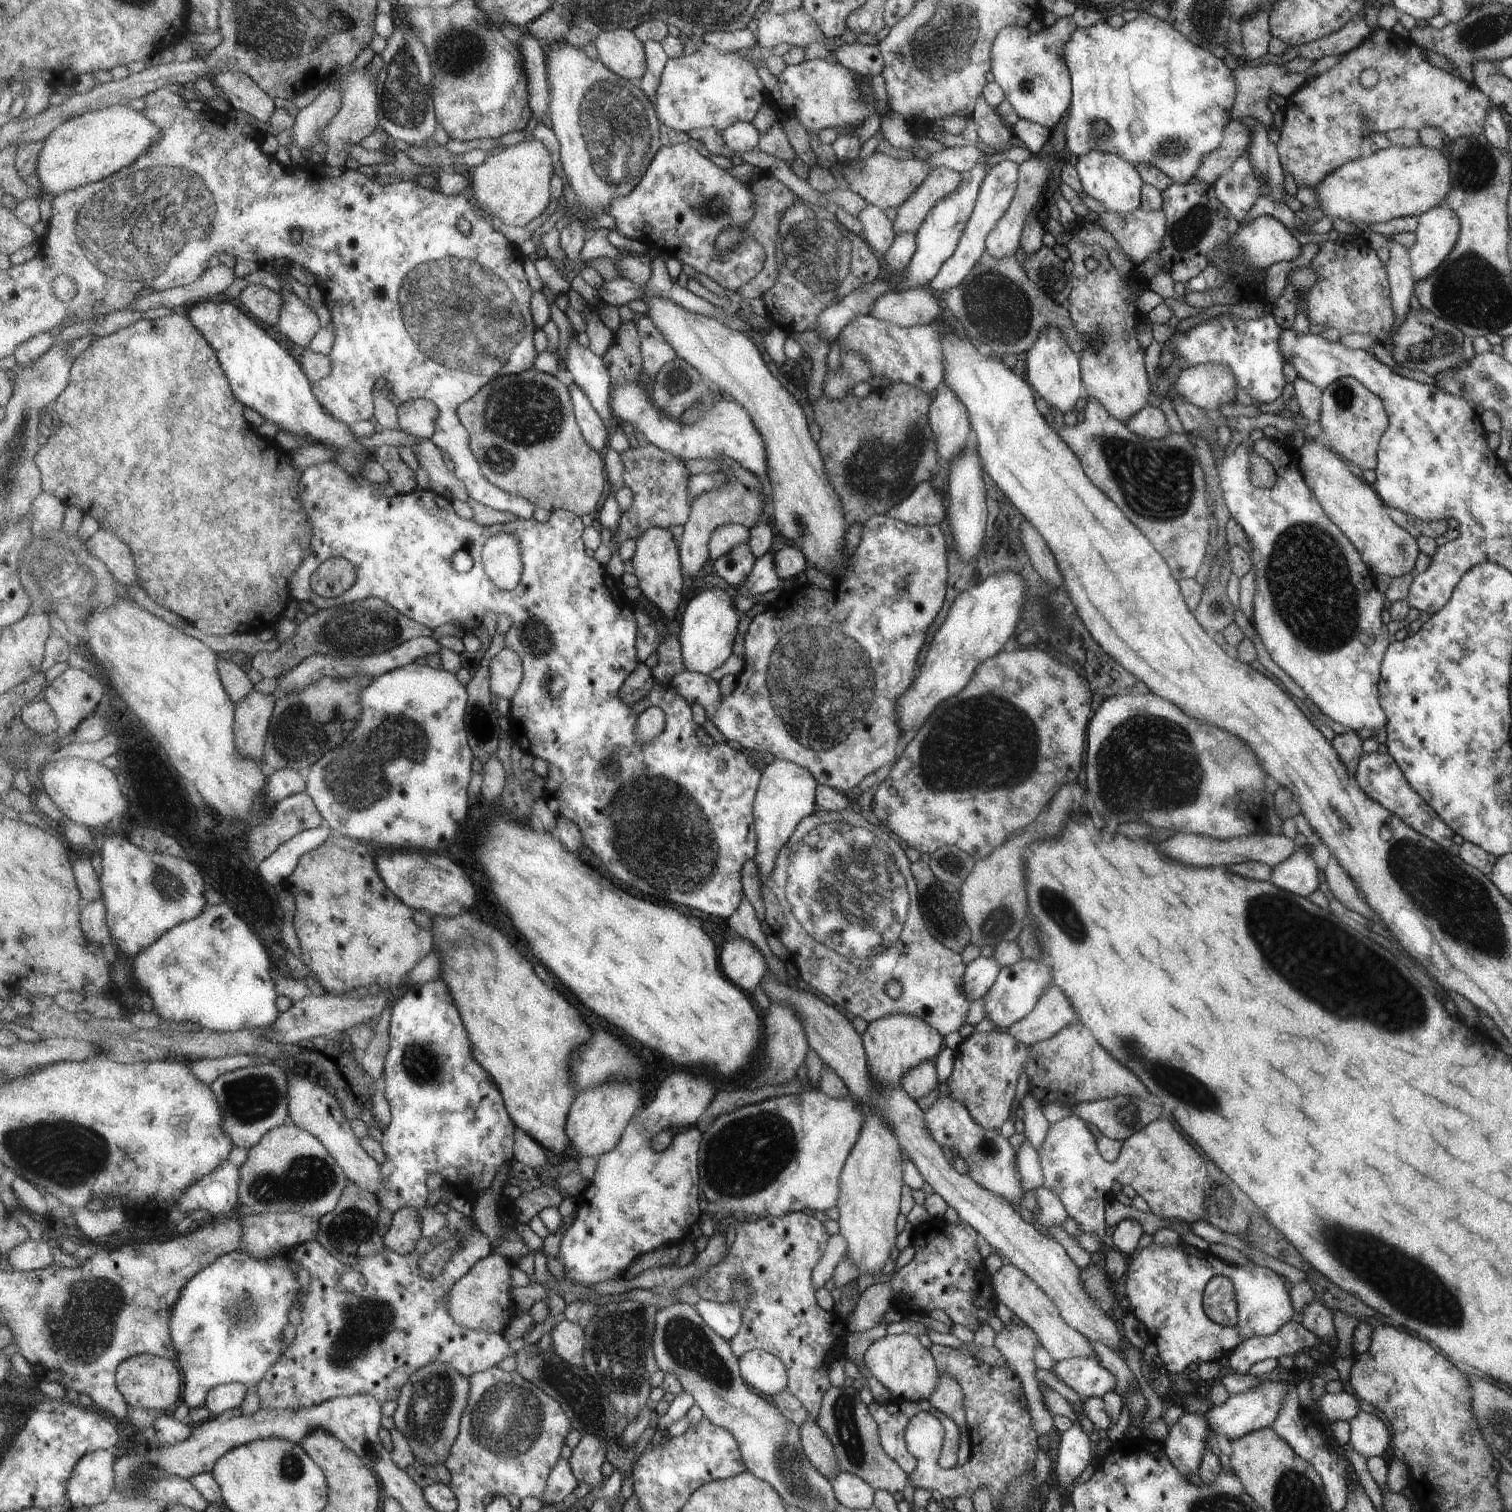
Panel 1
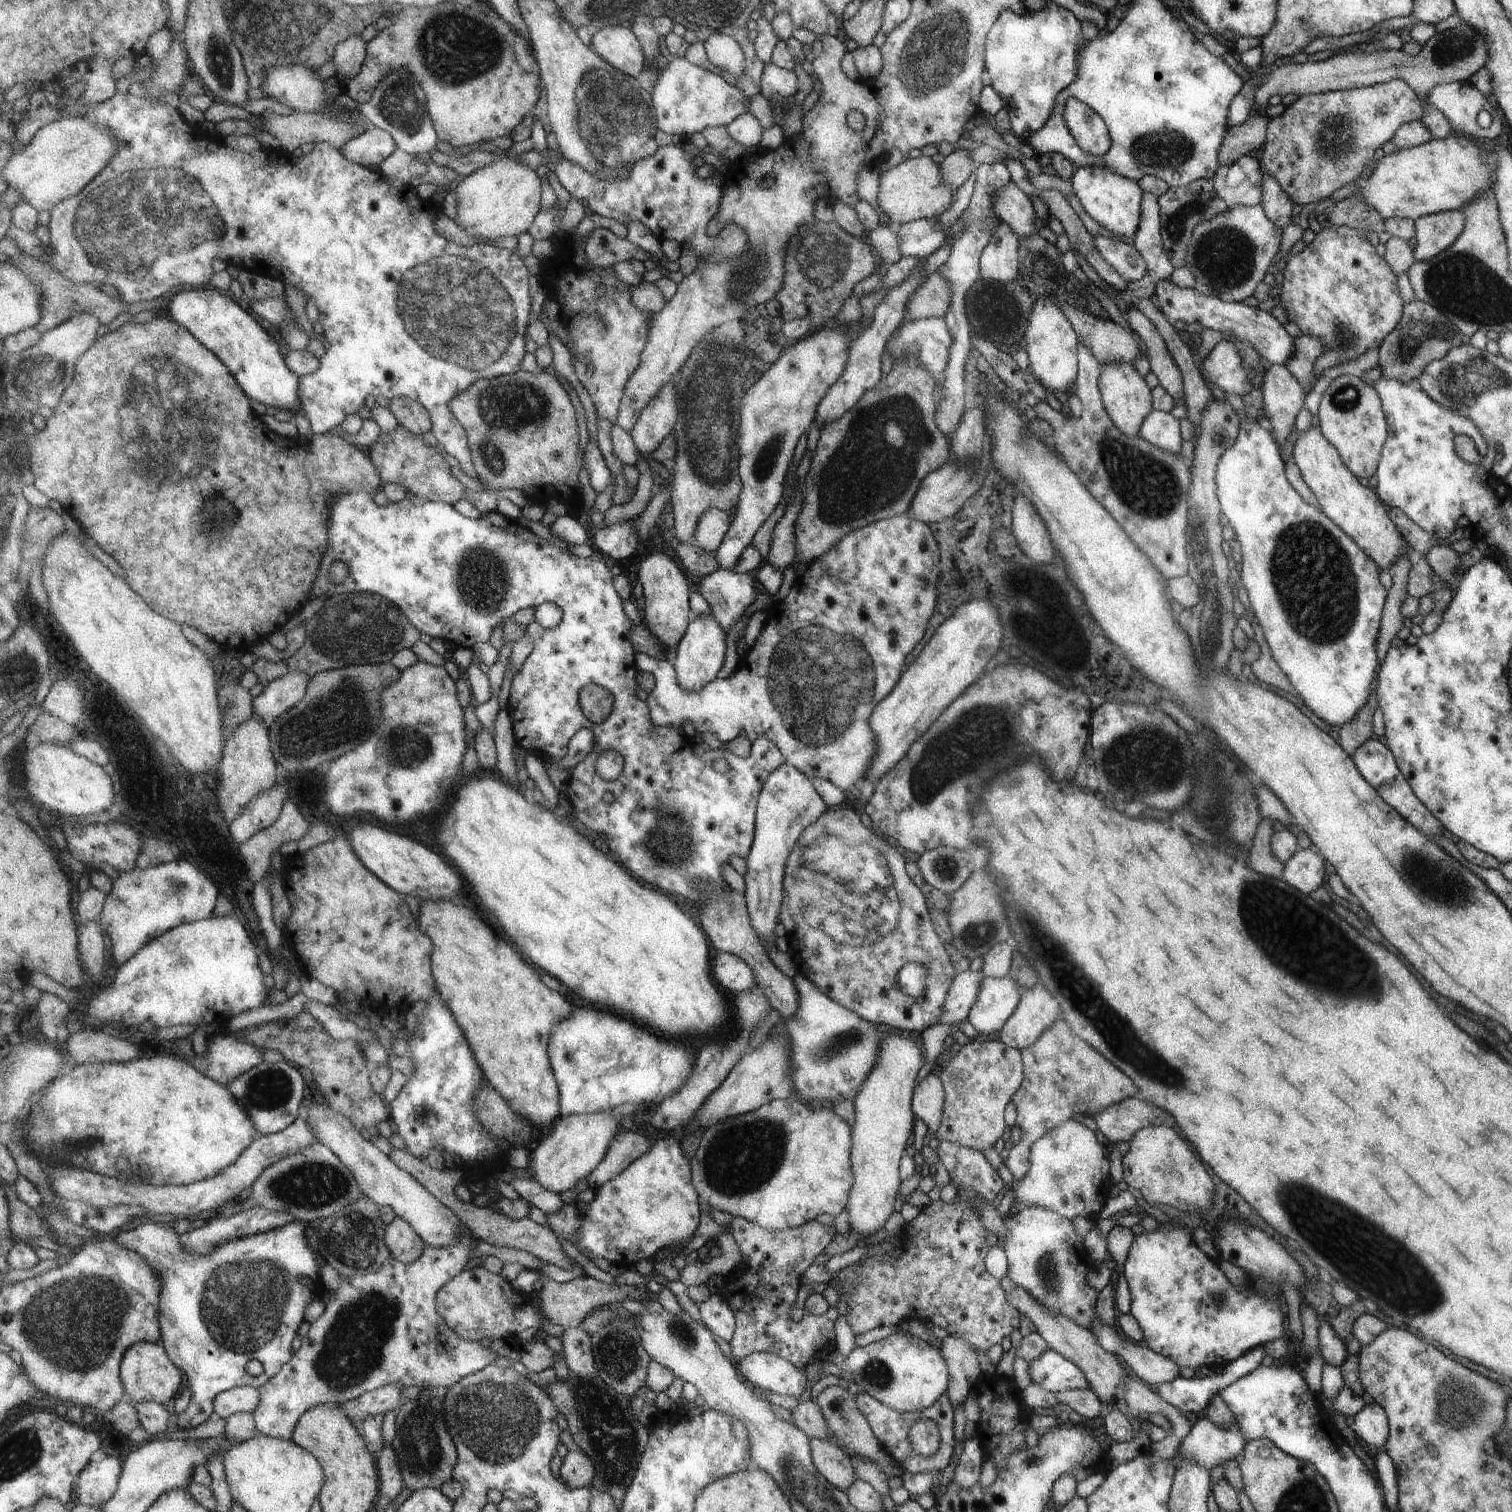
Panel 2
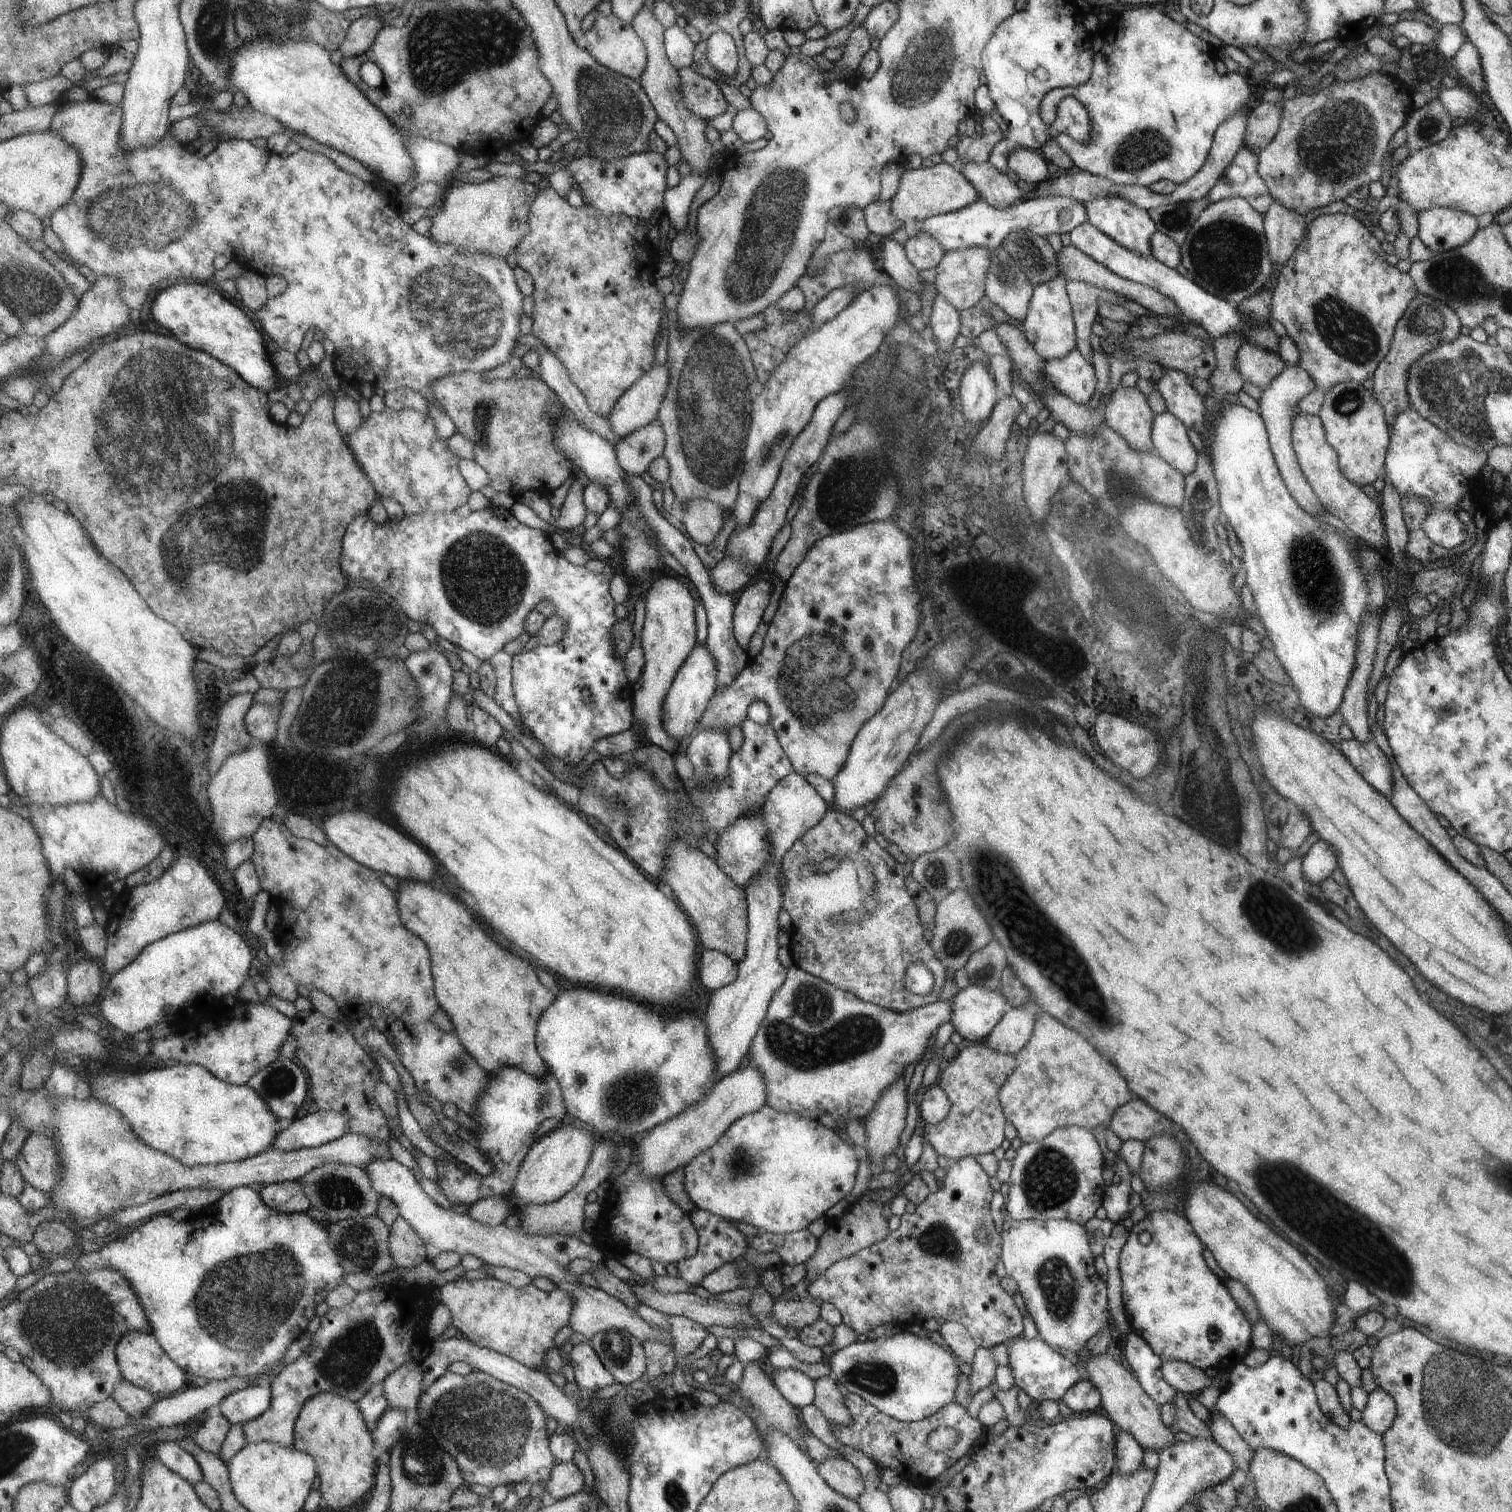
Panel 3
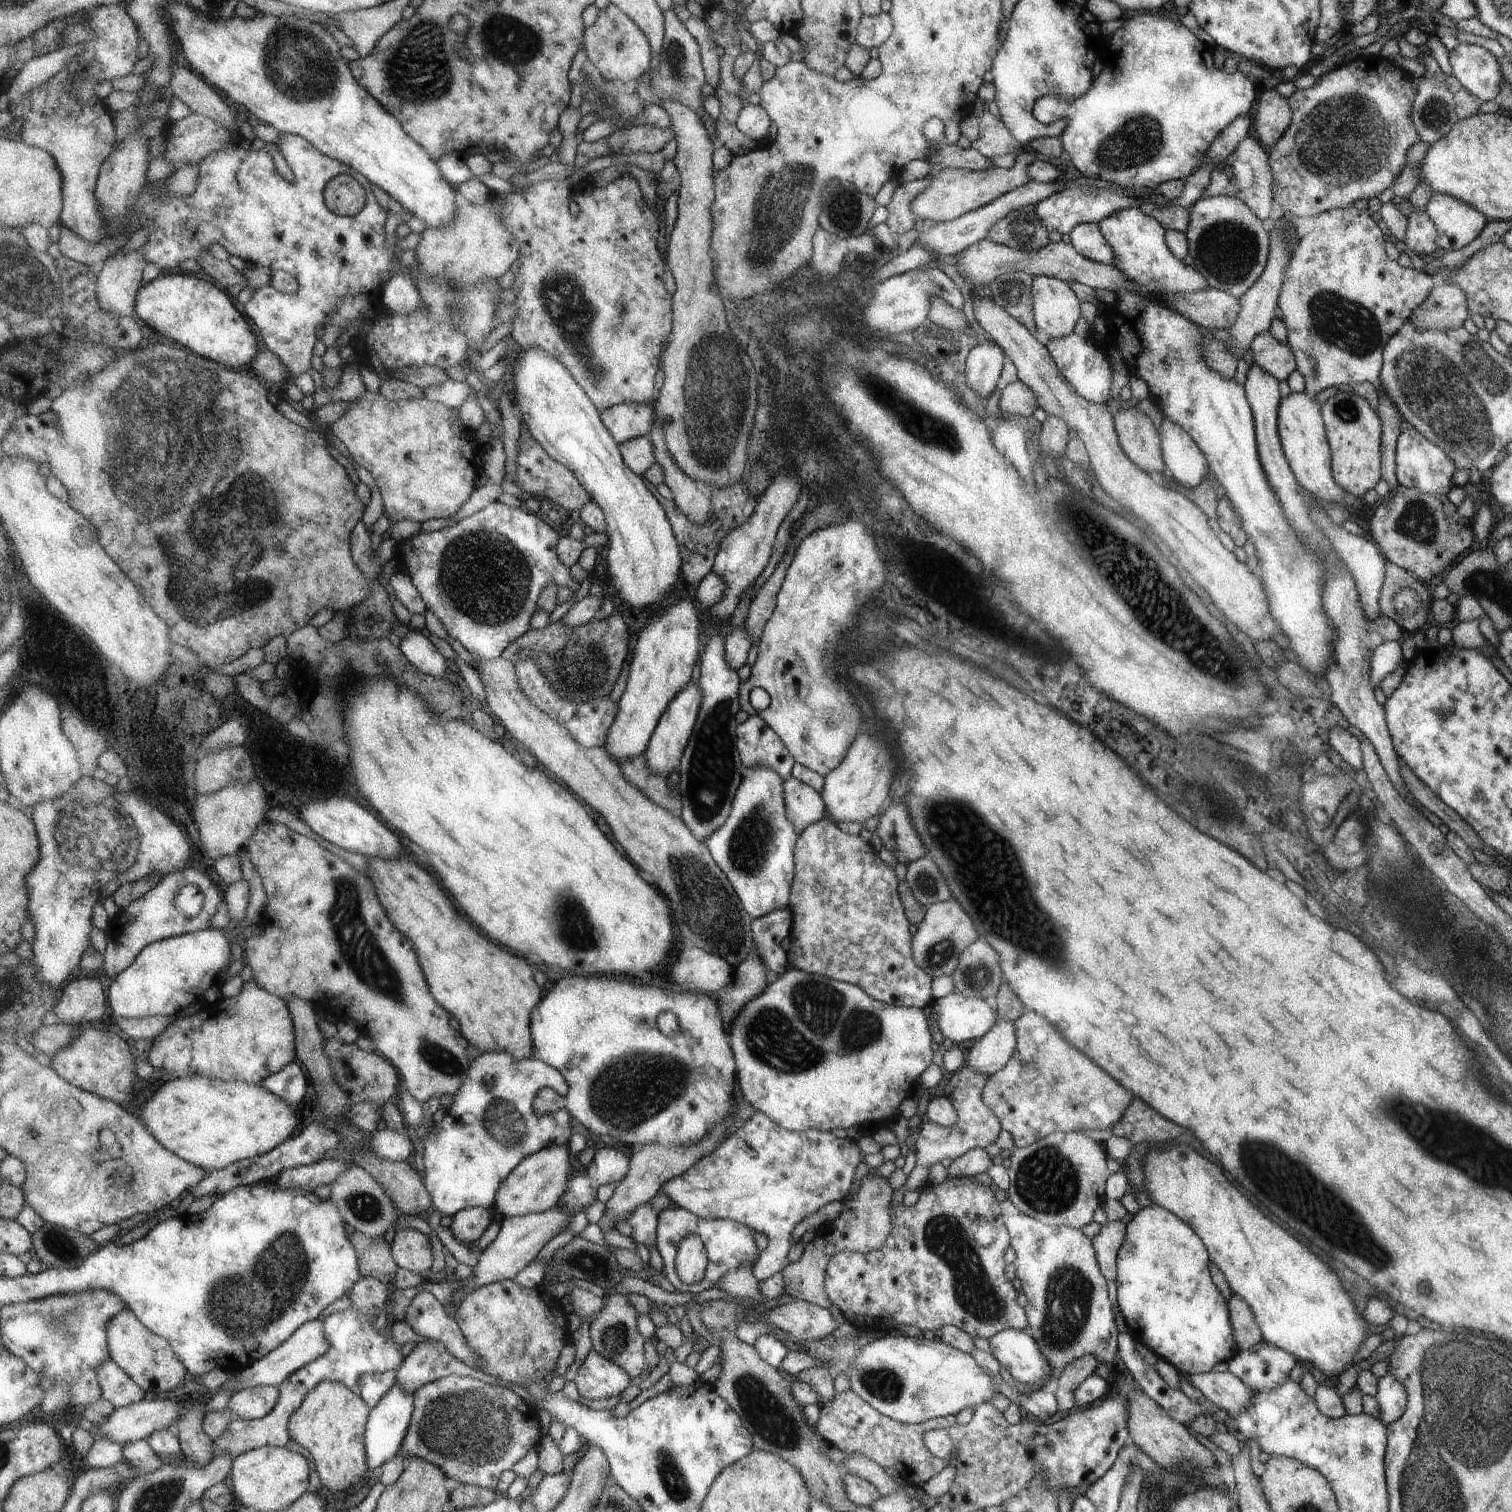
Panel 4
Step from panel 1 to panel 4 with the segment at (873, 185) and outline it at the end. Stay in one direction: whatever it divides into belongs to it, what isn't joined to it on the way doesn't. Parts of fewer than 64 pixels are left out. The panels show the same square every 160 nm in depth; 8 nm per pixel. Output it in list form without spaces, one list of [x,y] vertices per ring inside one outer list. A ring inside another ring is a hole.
[[[1021,149],[1015,155],[1013,165],[1009,169],[993,166],[980,171],[970,171],[949,167],[932,172],[929,184],[911,200],[910,210],[921,219],[929,218],[935,223],[947,222],[994,201],[1018,186],[1025,185],[1030,180],[1028,167],[1034,162],[1036,155],[1028,149]]]

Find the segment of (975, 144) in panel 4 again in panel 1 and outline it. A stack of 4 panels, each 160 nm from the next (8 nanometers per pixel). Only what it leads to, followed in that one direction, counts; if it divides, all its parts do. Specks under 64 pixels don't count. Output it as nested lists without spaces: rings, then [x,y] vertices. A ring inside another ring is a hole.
[[[935,167],[926,180],[903,205],[899,205],[893,222],[894,234],[918,231],[930,208],[953,192],[960,184],[960,173],[947,167]]]

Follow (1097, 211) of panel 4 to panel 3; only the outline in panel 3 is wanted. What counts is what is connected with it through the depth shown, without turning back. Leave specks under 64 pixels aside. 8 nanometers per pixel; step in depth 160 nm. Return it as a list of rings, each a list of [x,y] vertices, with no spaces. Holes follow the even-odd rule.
[[[1064,196],[1023,199],[1002,209],[994,209],[985,201],[975,201],[968,207],[929,217],[922,221],[907,223],[909,234],[927,231],[946,251],[961,250],[970,246],[996,249],[1003,237],[1014,230],[1030,230],[1033,234],[1046,237],[1047,234],[1065,234],[1087,221],[1085,204]]]

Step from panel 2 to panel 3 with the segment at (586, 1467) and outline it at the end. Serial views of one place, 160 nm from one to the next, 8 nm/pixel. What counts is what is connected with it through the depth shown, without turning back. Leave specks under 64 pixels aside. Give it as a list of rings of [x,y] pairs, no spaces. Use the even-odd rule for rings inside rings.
[[[573,1462],[560,1463],[548,1480],[548,1492],[556,1501],[578,1493],[585,1486],[585,1476]]]

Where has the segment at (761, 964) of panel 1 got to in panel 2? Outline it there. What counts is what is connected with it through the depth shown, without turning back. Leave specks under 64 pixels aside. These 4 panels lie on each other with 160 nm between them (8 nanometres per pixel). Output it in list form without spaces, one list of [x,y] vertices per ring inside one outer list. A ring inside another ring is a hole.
[[[719,952],[715,956],[715,981],[731,993],[753,990],[754,972],[735,954]]]

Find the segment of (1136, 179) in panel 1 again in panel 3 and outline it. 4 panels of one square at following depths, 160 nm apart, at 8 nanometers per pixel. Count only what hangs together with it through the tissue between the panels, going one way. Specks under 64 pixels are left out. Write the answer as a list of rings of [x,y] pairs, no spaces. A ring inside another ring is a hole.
[[[1111,195],[1097,197],[1096,199],[1086,201],[1087,221],[1094,227],[1098,227],[1103,234],[1114,239],[1123,248],[1131,252],[1136,252],[1139,256],[1153,257],[1151,250],[1151,236],[1157,230],[1149,211],[1133,206],[1128,200],[1117,198]]]

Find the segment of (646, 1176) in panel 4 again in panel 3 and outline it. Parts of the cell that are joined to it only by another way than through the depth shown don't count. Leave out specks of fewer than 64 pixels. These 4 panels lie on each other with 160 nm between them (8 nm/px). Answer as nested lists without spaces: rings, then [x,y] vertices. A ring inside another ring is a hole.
[[[751,1064],[736,1068],[721,1077],[701,1101],[690,1106],[685,1113],[653,1129],[637,1145],[644,1174],[651,1179],[664,1177],[677,1168],[685,1168],[696,1156],[709,1150],[738,1118],[759,1110],[765,1104],[766,1082],[761,1071]]]

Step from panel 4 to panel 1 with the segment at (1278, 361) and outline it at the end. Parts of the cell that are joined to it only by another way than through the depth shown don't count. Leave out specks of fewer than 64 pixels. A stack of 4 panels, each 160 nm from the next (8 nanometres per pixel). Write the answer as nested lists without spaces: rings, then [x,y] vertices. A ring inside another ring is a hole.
[[[1199,363],[1182,369],[1173,384],[1174,395],[1189,404],[1215,415],[1215,410],[1221,404],[1231,403],[1236,396],[1236,378],[1232,370],[1219,363]]]

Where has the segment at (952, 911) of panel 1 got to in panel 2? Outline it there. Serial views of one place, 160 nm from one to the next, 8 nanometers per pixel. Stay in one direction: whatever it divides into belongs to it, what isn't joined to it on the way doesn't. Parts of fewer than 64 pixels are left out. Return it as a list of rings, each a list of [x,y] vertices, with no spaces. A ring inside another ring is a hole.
[[[907,862],[905,868],[913,884],[917,886],[917,889],[921,891],[921,895],[924,896],[933,930],[942,939],[942,942],[950,944],[952,934],[948,925],[948,894],[942,893],[927,884],[919,872],[916,862]]]

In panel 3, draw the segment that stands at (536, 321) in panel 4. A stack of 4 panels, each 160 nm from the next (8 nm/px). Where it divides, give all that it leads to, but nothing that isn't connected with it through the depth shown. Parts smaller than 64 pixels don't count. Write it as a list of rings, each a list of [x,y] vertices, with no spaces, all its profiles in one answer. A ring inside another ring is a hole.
[[[550,187],[548,190],[541,191],[537,198],[535,198],[534,205],[530,210],[529,217],[531,232],[522,240],[517,249],[514,250],[517,258],[517,264],[533,278],[533,293],[532,297],[535,300],[534,310],[531,313],[532,326],[531,335],[539,337],[543,341],[544,346],[549,349],[559,360],[563,366],[568,370],[571,380],[586,394],[591,410],[599,416],[606,417],[613,412],[614,406],[618,404],[618,400],[623,396],[626,390],[635,385],[637,381],[651,369],[655,363],[655,350],[659,341],[660,331],[663,326],[663,308],[666,306],[666,295],[657,290],[655,286],[652,272],[643,266],[653,264],[651,260],[647,260],[645,264],[641,264],[637,253],[645,247],[652,247],[647,240],[649,220],[640,219],[637,217],[627,216],[626,214],[620,215],[606,215],[602,210],[596,206],[585,202],[580,207],[573,207],[567,200],[564,200],[556,191],[555,188]]]

